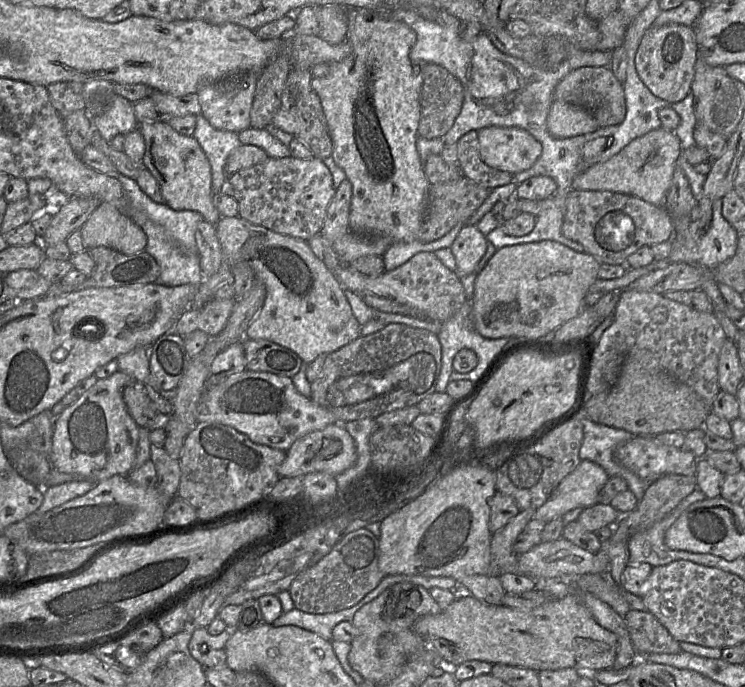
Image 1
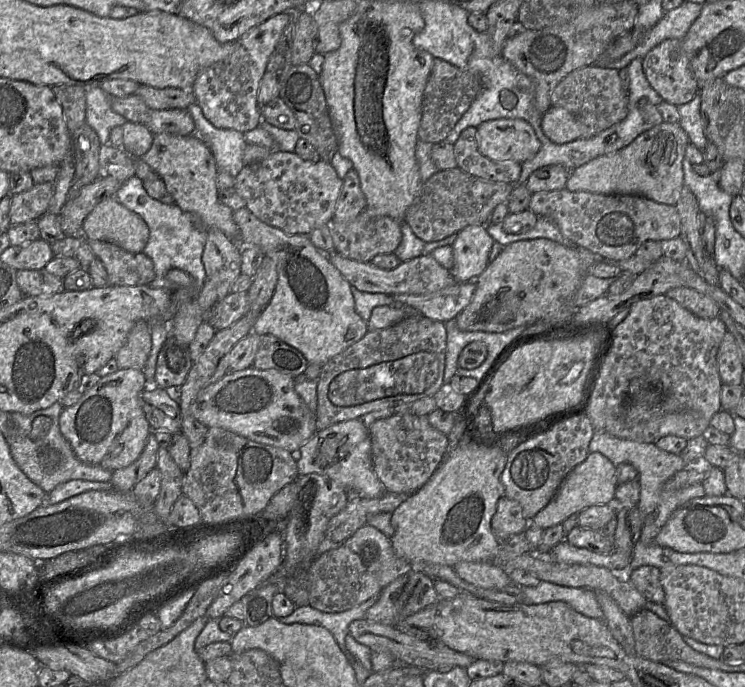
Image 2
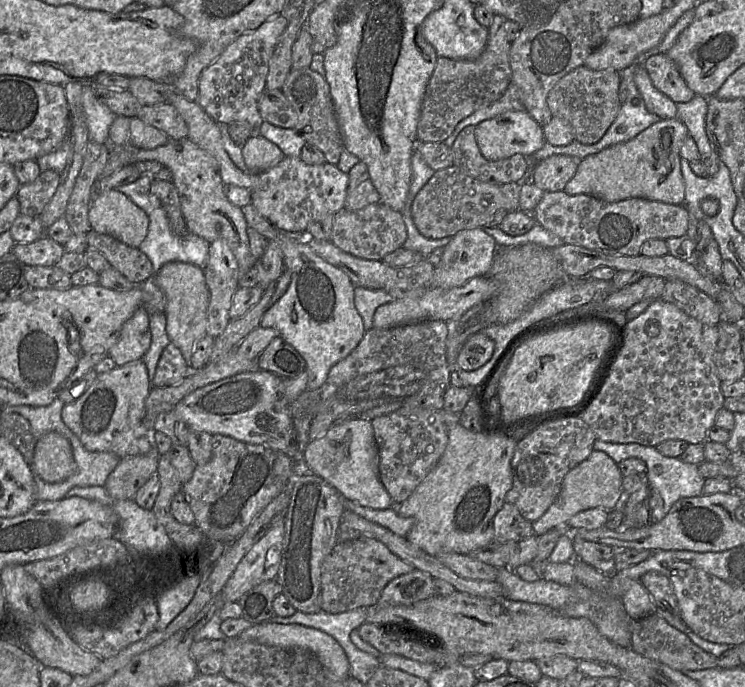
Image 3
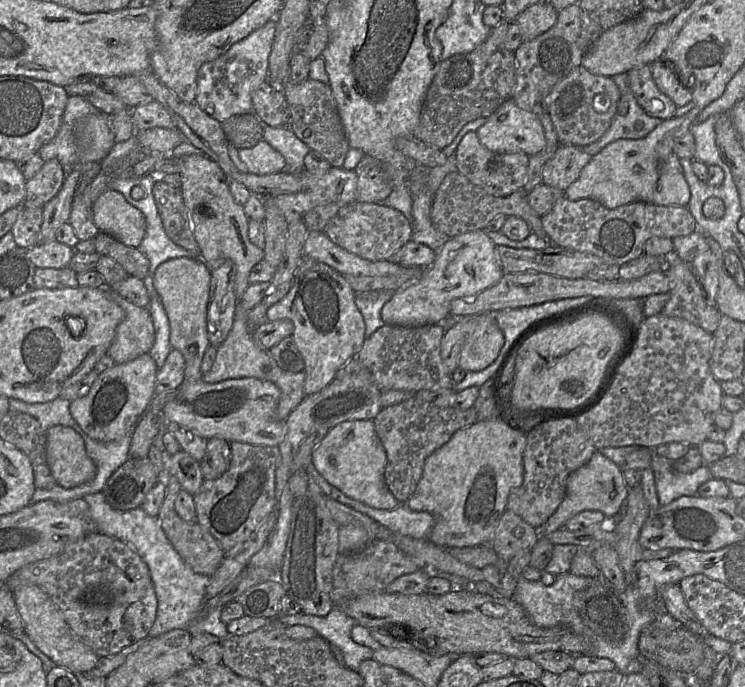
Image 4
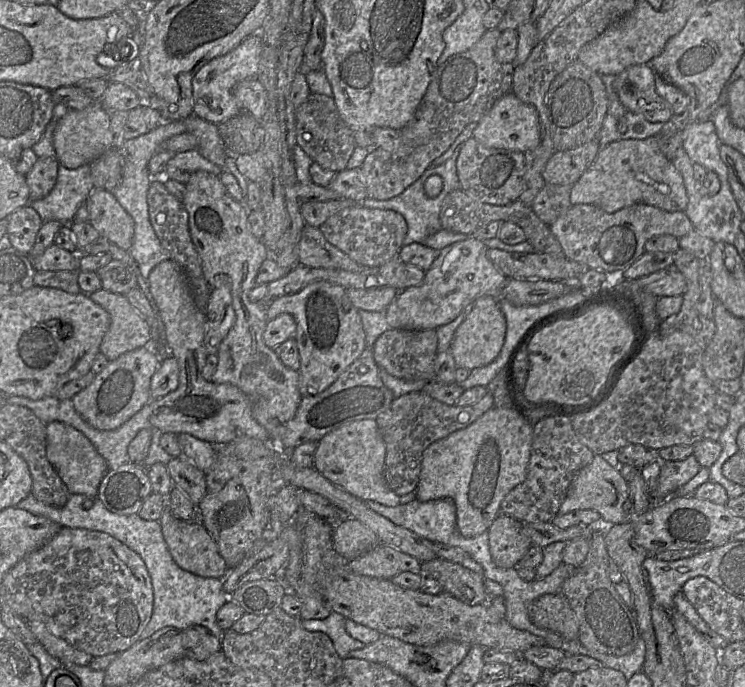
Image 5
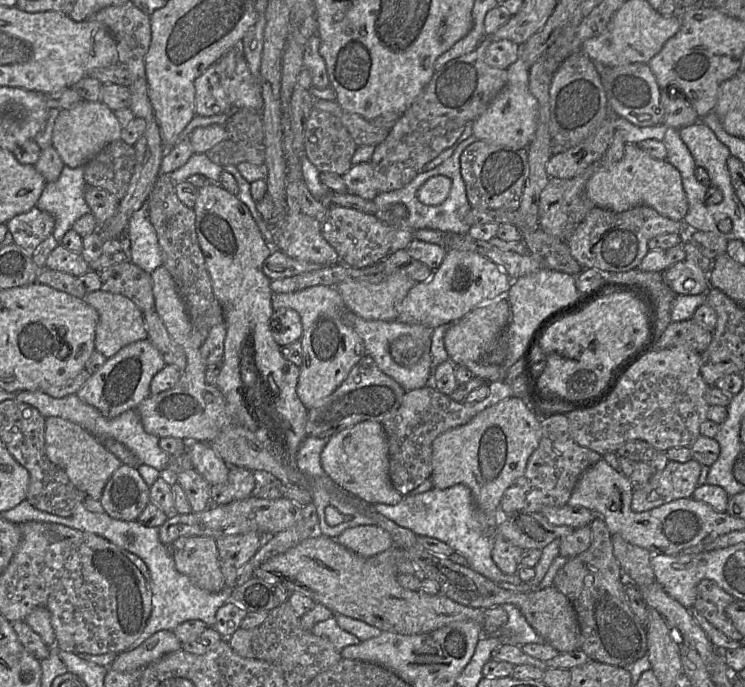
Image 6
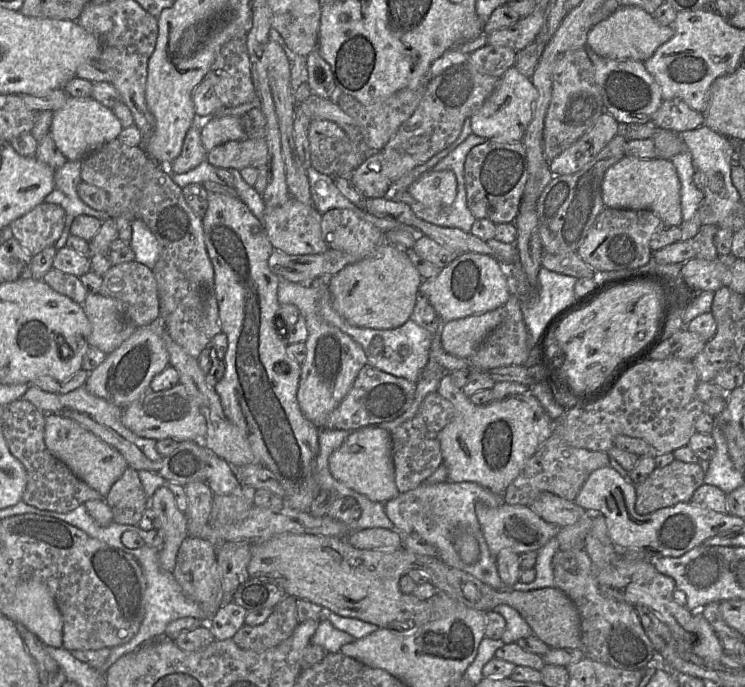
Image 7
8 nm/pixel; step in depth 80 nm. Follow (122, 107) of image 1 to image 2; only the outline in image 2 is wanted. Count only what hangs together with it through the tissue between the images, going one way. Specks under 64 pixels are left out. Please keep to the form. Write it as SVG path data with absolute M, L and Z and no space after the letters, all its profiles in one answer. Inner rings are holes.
M100 84L83 86L86 91L86 123L98 134L101 144L108 144L111 130L128 121L113 111L113 96L107 94Z

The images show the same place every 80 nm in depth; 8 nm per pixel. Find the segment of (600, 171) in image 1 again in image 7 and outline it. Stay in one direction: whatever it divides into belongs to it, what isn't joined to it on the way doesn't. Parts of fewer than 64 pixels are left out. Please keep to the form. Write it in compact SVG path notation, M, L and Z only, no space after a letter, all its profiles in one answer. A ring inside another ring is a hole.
M625 155L605 172L602 198L606 208L649 210L658 216L667 228L679 227L682 223L680 181L670 160L640 159Z

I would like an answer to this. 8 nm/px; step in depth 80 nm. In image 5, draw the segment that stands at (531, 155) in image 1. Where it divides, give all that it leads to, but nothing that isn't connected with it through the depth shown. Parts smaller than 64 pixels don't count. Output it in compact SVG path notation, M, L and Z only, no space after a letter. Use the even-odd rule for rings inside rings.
M511 91L502 96L477 123L473 137L488 148L527 152L540 143L539 117L536 109L518 99Z

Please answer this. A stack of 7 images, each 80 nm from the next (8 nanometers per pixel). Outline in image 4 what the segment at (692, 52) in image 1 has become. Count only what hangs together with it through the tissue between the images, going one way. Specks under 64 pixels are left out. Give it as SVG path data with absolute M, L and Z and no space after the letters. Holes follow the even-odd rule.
M659 59L651 63L650 68L657 88L668 96L677 107L685 106L692 100L690 89L683 85L669 64Z

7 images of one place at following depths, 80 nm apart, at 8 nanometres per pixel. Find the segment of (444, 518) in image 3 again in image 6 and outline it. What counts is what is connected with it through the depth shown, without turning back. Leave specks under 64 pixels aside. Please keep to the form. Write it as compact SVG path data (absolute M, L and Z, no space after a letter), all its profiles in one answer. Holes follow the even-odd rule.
M508 397L479 412L468 423L452 428L434 439L432 444L431 480L436 489L455 484L467 486L475 505L484 513L498 513L505 490L523 475L529 457L538 447L541 438L541 417L528 398Z

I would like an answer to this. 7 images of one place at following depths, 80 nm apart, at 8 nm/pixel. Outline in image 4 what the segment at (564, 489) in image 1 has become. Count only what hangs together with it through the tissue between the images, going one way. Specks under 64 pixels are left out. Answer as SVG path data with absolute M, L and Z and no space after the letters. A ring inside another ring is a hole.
M596 450L587 463L569 474L562 502L548 520L541 527L536 528L539 536L563 527L567 520L585 510L600 511L607 518L612 517L618 512L628 493L629 488L620 466Z

